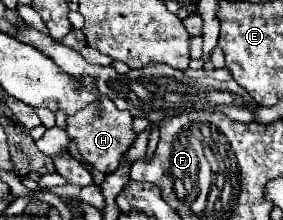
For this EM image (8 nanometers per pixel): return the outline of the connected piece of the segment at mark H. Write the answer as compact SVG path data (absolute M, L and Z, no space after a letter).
M75 77L75 83L79 87L85 87L87 91L93 91L97 95L97 103L89 103L89 107L83 107L81 111L67 117L67 135L75 141L81 157L91 163L95 169L103 171L105 175L113 173L119 167L119 161L123 153L135 143L137 133L133 131L133 117L127 111L121 111L115 107L115 103L97 91L93 79L89 77Z

